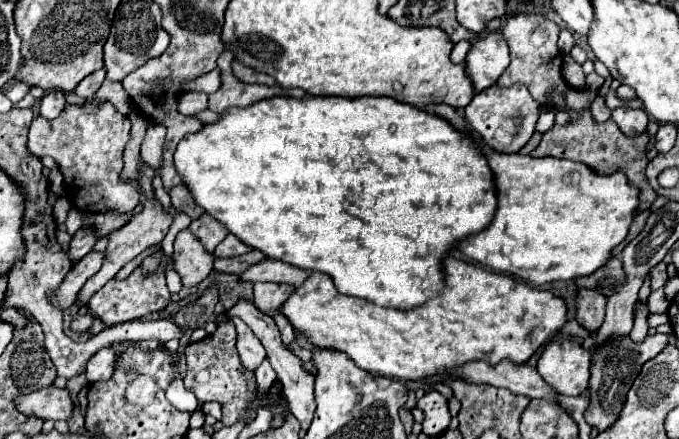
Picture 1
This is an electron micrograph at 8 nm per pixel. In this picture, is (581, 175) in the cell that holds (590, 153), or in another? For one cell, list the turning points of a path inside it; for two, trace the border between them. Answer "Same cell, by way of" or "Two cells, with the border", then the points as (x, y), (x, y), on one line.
Two cells, with the border (531, 155), (535, 158), (552, 156), (569, 159), (570, 161), (583, 163), (598, 173), (610, 174), (622, 170), (628, 176), (628, 181), (635, 188)

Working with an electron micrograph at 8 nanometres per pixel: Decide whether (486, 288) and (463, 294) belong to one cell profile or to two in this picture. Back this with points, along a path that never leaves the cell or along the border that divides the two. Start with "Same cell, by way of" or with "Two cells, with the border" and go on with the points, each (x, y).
Same cell, by way of (473, 285)

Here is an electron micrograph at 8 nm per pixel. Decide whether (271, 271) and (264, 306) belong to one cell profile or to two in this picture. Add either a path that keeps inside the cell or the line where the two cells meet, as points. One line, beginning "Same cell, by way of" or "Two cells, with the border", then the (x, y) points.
Two cells, with the border (253, 284), (257, 282), (288, 284), (294, 287), (295, 290)

